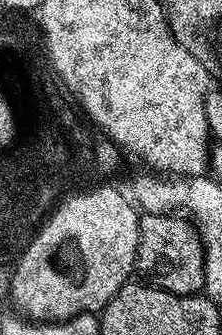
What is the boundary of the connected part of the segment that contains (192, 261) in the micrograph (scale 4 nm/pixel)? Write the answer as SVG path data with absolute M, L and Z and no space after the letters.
M142 214L136 270L139 275L141 271L140 278L150 287L158 287L167 293L175 293L176 295L198 294L205 285L205 246L201 243L201 234L188 218L182 217L180 214Z

